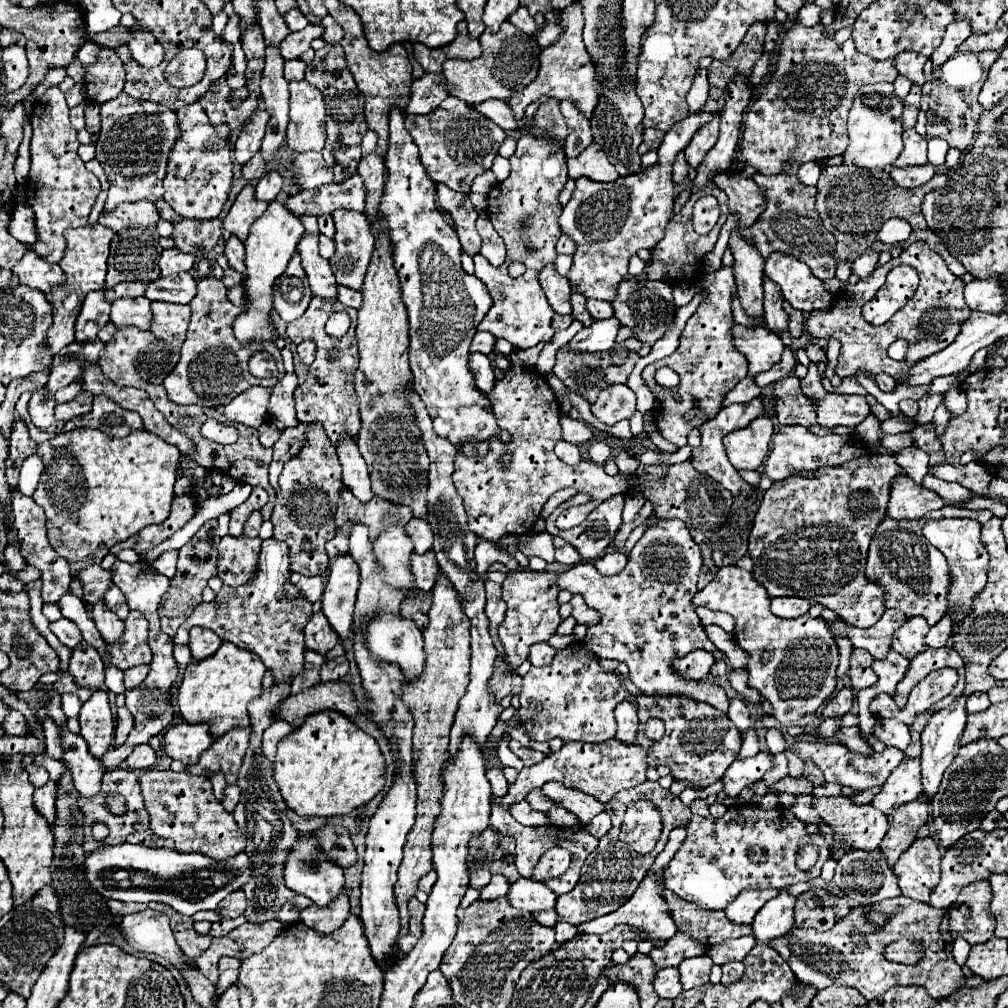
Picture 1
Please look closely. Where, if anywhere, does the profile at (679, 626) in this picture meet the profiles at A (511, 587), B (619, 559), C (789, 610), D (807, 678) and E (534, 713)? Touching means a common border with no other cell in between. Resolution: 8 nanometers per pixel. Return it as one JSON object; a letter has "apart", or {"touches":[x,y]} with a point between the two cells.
{"A":{"touches":[556,583]},"B":{"touches":[612,574]},"C":"apart","D":{"touches":[692,598]},"E":{"touches":[590,649]}}

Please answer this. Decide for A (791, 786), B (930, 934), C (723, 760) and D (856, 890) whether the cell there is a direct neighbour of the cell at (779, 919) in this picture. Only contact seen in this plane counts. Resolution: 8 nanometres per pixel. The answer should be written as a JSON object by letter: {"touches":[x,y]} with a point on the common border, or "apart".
{"A":"apart","B":{"touches":[783,935]},"C":"apart","D":"apart"}

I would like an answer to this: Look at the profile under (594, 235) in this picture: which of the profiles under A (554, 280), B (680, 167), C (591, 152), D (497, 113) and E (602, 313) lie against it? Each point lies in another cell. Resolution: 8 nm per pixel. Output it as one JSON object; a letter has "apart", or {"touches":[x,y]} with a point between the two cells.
{"A":{"touches":[569,282]},"B":{"touches":[673,165]},"C":{"touches":[596,180]},"D":"apart","E":{"touches":[599,298]}}

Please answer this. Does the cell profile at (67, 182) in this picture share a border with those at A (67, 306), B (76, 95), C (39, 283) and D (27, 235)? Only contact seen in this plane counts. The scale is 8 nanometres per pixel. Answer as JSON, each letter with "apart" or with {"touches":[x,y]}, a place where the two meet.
{"A":{"touches":[66,240]},"B":{"touches":[66,101]},"C":{"touches":[42,258]},"D":{"touches":[35,221]}}

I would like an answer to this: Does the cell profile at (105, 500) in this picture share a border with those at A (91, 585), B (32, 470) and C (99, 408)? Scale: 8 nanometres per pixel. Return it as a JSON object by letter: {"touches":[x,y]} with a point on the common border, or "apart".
{"A":{"touches":[85,566]},"B":{"touches":[43,471]},"C":{"touches":[105,433]}}

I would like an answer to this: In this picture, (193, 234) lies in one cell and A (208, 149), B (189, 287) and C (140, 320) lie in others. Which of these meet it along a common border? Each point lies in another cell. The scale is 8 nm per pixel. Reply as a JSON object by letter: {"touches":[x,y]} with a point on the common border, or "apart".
{"A":{"touches":[198,219]},"B":"apart","C":"apart"}

